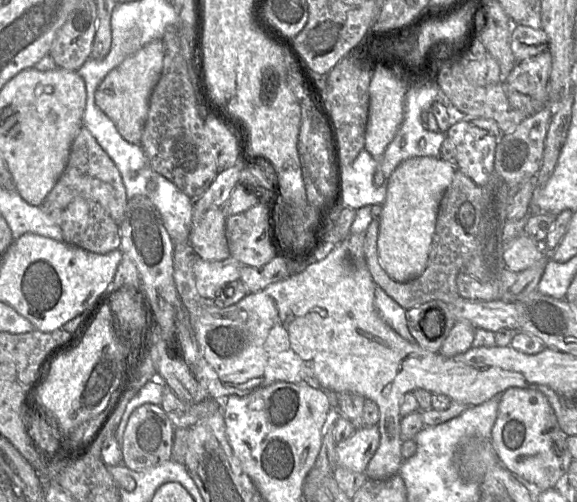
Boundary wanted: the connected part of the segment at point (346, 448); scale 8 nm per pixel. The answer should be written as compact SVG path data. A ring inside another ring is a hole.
M377 425L362 426L350 437L336 444L337 466L364 472L380 442Z

